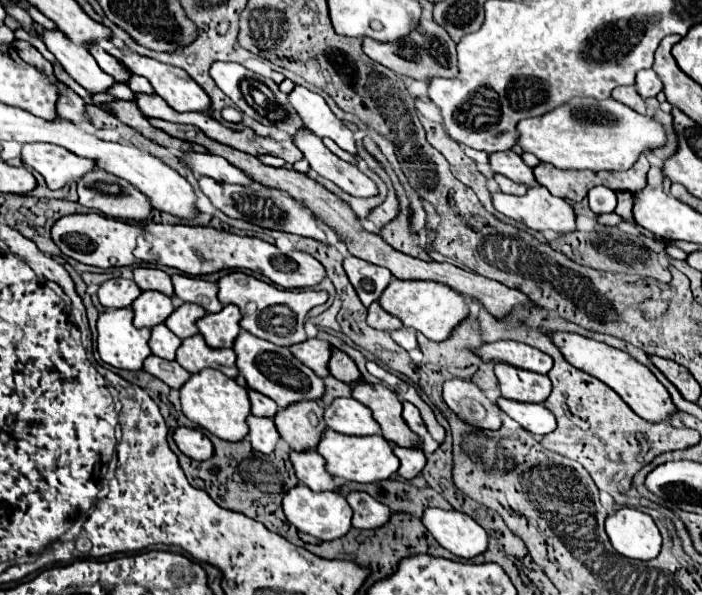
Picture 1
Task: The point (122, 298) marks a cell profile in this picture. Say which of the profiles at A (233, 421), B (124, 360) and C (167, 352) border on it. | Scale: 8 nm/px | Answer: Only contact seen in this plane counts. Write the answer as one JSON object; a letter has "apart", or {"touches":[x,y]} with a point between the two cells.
{"A":"apart","B":{"touches":[118,308]},"C":"apart"}

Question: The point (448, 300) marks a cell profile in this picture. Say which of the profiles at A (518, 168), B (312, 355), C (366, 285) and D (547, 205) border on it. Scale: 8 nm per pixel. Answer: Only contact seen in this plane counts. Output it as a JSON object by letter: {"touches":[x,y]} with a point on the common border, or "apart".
{"A":"apart","B":"apart","C":{"touches":[385,288]},"D":"apart"}

